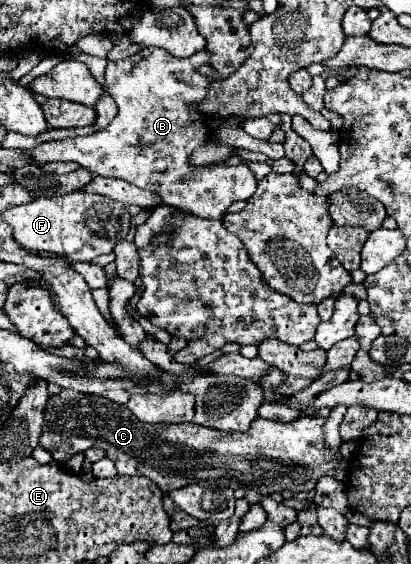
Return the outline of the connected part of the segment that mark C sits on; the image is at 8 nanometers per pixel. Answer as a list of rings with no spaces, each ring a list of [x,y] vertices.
[[[61,390],[59,394],[51,396],[45,410],[45,424],[41,434],[41,446],[51,452],[51,456],[65,464],[73,454],[83,452],[87,448],[101,448],[105,450],[107,458],[111,458],[117,466],[119,474],[127,476],[145,476],[153,478],[153,482],[167,494],[171,490],[183,488],[187,484],[207,482],[207,486],[227,486],[233,490],[255,490],[263,496],[273,492],[285,492],[295,484],[313,484],[319,476],[329,474],[337,467],[336,456],[325,447],[323,439],[323,424],[327,422],[325,416],[299,416],[297,420],[283,424],[275,420],[255,418],[247,432],[219,432],[215,428],[199,426],[199,424],[175,424],[175,426],[151,426],[139,422],[133,414],[127,414],[121,404],[111,402],[107,398],[79,394],[75,390]]]

